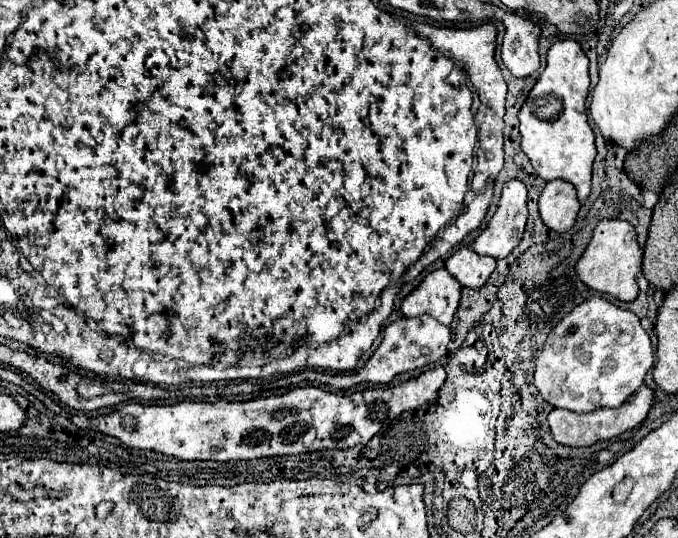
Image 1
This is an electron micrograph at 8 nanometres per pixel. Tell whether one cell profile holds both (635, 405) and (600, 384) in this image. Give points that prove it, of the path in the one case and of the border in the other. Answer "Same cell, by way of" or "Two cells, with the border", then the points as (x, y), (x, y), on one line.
Two cells, with the border (553, 408), (563, 408), (579, 413), (595, 412), (602, 408), (619, 408), (628, 399), (628, 396), (636, 392), (644, 383)

